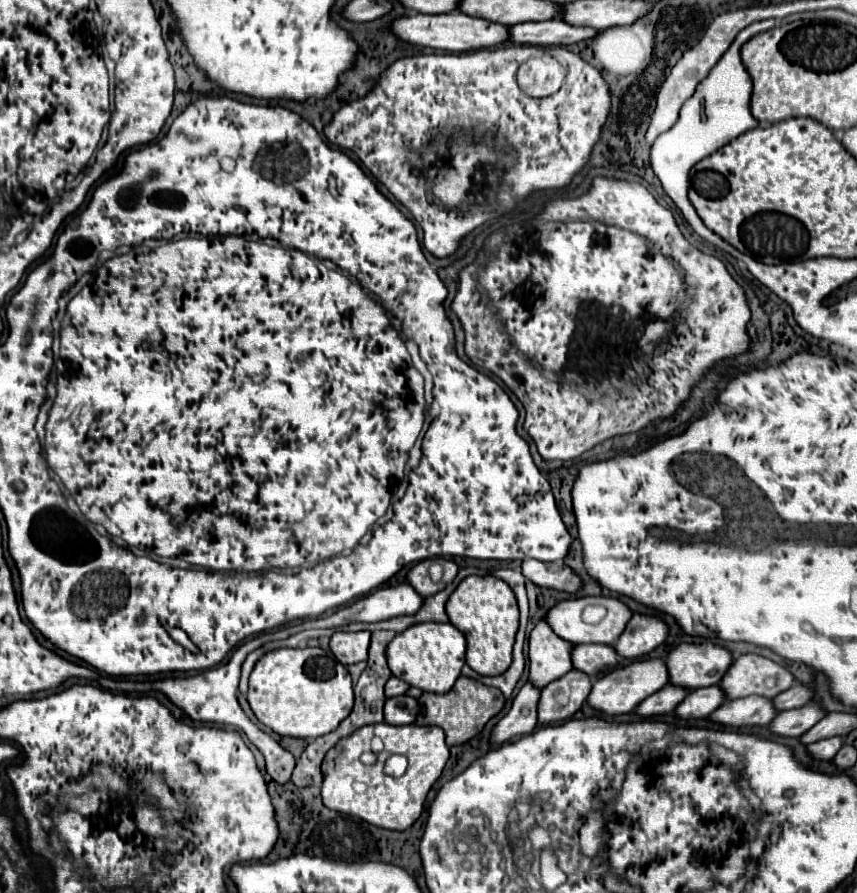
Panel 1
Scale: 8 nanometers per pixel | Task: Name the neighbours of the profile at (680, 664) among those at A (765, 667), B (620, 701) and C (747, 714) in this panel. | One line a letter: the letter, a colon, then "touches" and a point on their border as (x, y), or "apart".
A: touches (725, 672)
B: touches (666, 670)
C: apart

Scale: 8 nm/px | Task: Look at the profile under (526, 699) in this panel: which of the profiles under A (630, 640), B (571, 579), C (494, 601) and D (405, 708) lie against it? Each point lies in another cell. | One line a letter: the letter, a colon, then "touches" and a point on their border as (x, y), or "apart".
A: apart
B: apart
C: apart
D: apart

